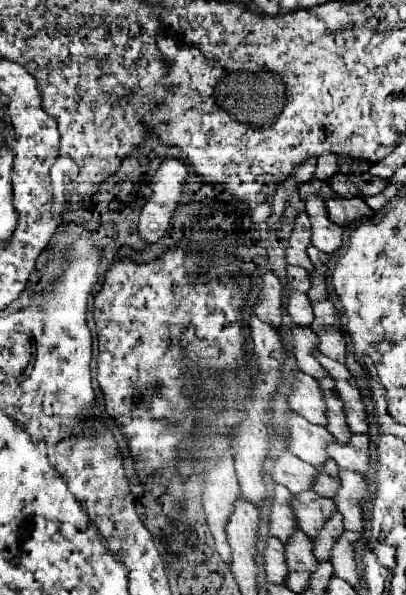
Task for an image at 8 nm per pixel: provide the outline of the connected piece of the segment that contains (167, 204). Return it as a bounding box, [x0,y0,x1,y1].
[137,157,189,243]

